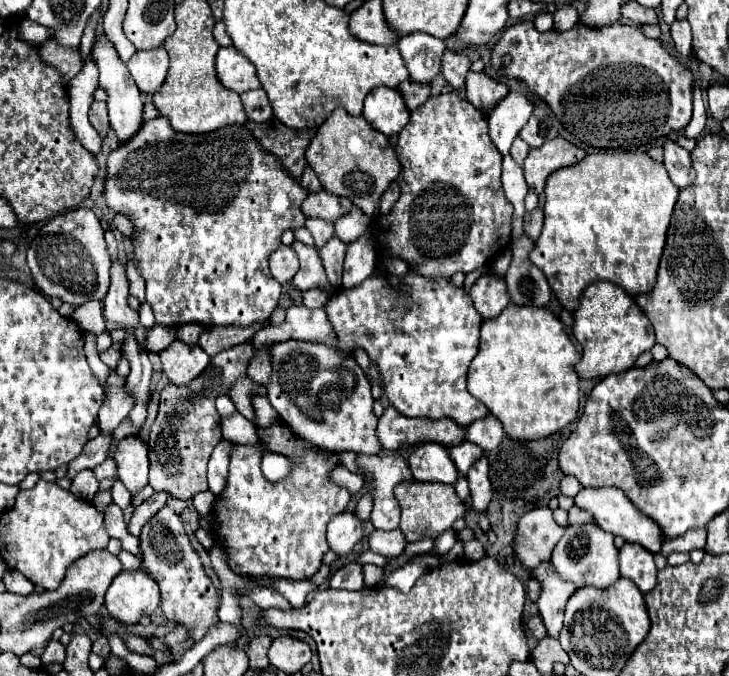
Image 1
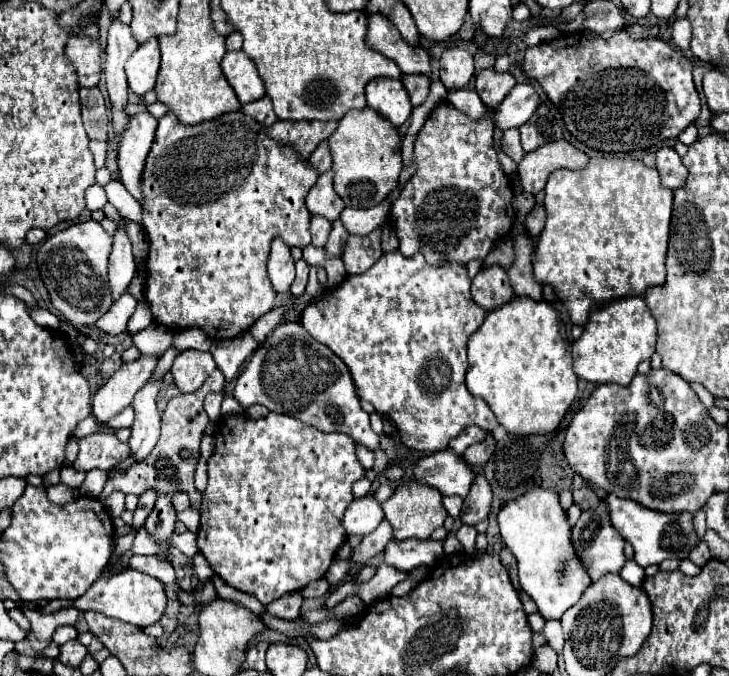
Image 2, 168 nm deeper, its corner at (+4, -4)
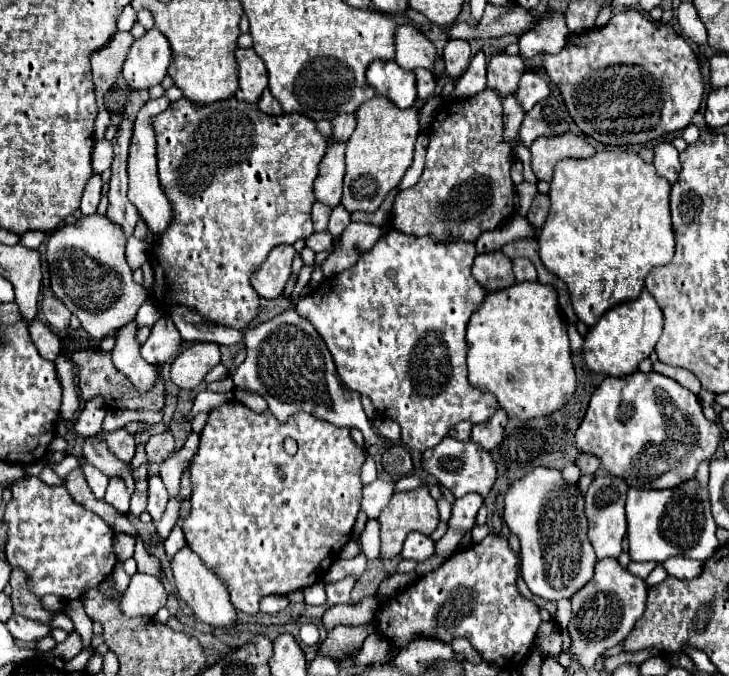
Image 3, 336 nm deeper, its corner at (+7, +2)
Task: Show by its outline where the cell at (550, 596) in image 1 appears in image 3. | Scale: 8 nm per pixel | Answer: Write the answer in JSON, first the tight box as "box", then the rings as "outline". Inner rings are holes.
{"box":[504,468,596,600],"outline":[[[534,468],[528,476],[516,480],[506,496],[504,496],[504,522],[508,524],[510,532],[518,536],[522,546],[522,564],[520,572],[532,594],[544,600],[560,600],[570,598],[576,590],[580,590],[588,580],[594,576],[596,556],[592,544],[588,542],[586,518],[584,518],[584,498],[576,486],[568,486],[562,480],[558,470],[550,468]]]}

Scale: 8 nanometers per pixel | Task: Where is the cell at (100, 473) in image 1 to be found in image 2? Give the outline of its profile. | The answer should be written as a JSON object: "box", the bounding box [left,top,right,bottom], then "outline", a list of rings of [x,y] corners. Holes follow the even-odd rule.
{"box":[61,466,85,488],"outline":[[[63,466],[63,470],[61,470],[63,484],[67,484],[69,488],[79,488],[83,484],[83,480],[85,480],[85,474],[81,470],[75,470],[71,466]]]}

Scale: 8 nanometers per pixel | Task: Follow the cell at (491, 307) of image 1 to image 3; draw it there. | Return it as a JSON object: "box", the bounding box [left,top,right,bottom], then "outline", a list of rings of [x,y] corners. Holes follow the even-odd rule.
{"box":[472,250,516,292],"outline":[[[500,250],[476,256],[472,266],[472,276],[486,292],[504,290],[516,282],[512,272],[512,262]]]}

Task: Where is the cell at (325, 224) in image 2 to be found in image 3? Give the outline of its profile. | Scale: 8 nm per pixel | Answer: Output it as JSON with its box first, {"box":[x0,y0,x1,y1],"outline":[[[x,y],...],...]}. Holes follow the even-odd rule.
{"box":[312,202,330,232],"outline":[[[316,202],[312,206],[312,222],[314,222],[314,232],[324,232],[328,226],[328,216],[330,216],[330,206]]]}

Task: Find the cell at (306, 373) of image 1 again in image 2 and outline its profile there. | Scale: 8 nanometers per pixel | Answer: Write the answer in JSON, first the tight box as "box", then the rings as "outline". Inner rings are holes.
{"box":[233,322,379,450],"outline":[[[299,322],[279,324],[267,336],[267,340],[259,344],[259,348],[253,352],[253,356],[245,362],[245,366],[239,372],[233,396],[243,410],[247,410],[249,406],[261,404],[261,406],[267,406],[271,412],[299,418],[321,432],[343,432],[351,436],[355,442],[361,442],[371,450],[379,448],[379,436],[369,426],[369,414],[363,412],[359,404],[359,398],[355,394],[355,384],[351,382],[351,374],[347,366],[343,366],[343,360],[335,356],[327,346],[313,340]]]}

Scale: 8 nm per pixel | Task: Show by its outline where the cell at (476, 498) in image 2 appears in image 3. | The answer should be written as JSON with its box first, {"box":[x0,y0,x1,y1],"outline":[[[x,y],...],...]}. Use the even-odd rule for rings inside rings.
{"box":[448,492,484,534],"outline":[[[476,492],[468,494],[464,498],[458,498],[456,504],[454,504],[454,508],[452,508],[452,518],[450,518],[448,526],[452,530],[464,534],[466,530],[470,530],[474,526],[474,520],[476,520],[478,510],[480,510],[482,504],[484,504],[484,500]]]}

